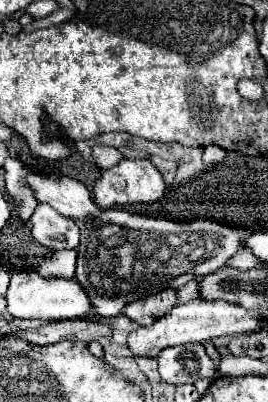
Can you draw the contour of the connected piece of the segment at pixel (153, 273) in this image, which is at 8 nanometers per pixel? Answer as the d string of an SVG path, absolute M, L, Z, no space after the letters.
M29 173L25 181L39 203L49 203L61 215L75 219L75 223L79 225L81 245L77 249L75 275L79 285L87 289L87 295L91 297L91 305L95 305L95 313L105 319L121 315L131 301L137 301L147 293L157 293L159 289L165 289L165 287L179 289L181 285L185 285L195 277L205 277L217 271L227 261L227 257L233 257L239 249L243 249L241 233L217 221L209 221L209 219L169 221L169 219L159 219L151 215L133 215L125 209L99 209L99 205L95 205L95 201L91 199L85 183L67 175Z

